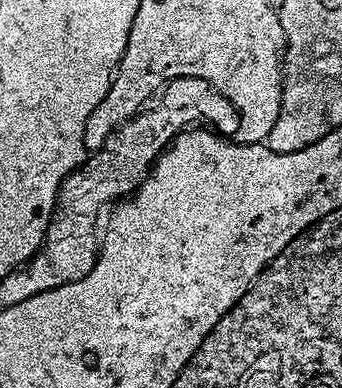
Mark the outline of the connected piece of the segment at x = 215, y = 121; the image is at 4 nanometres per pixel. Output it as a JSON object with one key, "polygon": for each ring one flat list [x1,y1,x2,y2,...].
{"polygon":[[187,76,173,81,166,91,161,93,159,104,151,103,129,120,124,120,116,131,110,133,100,150,89,153,77,170,66,175,42,244,29,259,33,264,67,264,71,270,80,266,91,268,102,250,104,213,134,195,160,153,187,128,205,126,227,138,237,137,240,118,236,106,232,106,232,102,228,102,228,98,224,98,224,94,217,92,204,78]]}

